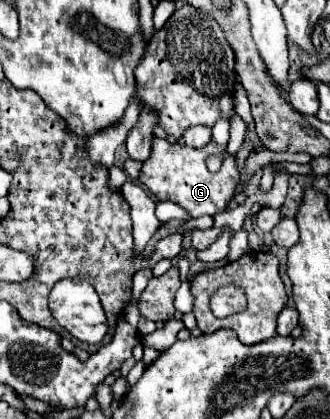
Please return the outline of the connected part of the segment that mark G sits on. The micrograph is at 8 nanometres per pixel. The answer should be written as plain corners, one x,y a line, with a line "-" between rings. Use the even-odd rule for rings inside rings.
154,138
152,140
152,154
142,166
140,182
158,200
170,200
170,202
182,206
184,210
188,210
188,214
192,218
198,218
202,214
214,216
214,214
226,210
230,198
234,196
234,188
238,184
240,174
238,174
234,156
228,156
228,154
224,154
222,168
212,174
206,166
206,158
210,154
224,154
224,150
218,148
214,142
204,146
204,148
194,150
194,148
188,148
188,146
182,146
182,144
170,144
168,140

